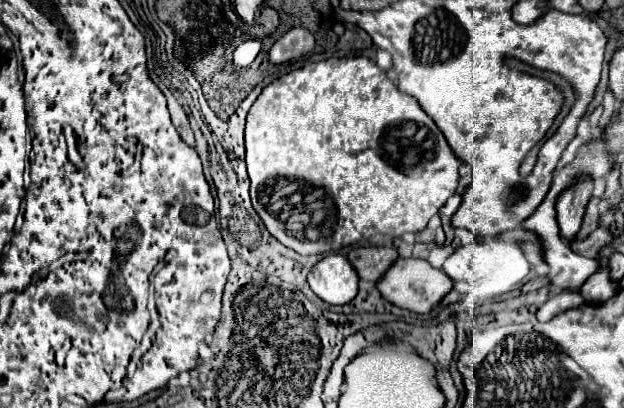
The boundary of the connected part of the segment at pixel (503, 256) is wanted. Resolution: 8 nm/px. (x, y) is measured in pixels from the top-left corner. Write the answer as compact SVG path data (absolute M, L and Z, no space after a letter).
M481 240L471 246L461 246L457 248L443 264L443 270L451 280L455 282L467 282L469 284L469 294L475 300L487 302L495 296L501 296L505 292L511 292L513 286L521 284L525 276L531 270L531 264L525 256L525 250L517 242L505 242L505 240Z

